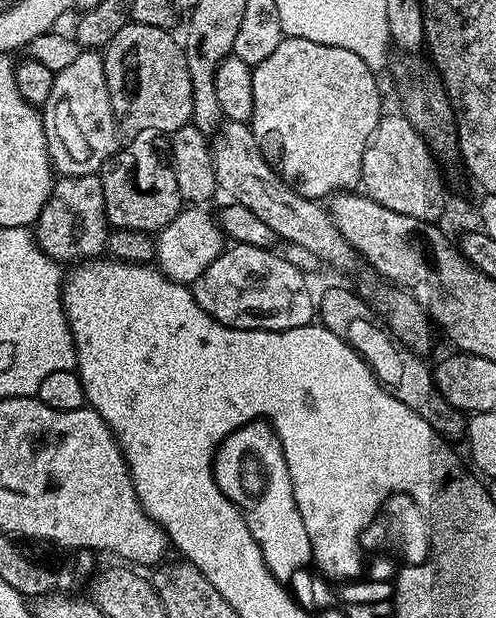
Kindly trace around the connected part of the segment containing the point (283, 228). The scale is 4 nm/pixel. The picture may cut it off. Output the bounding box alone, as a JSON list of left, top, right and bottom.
[210,120,359,272]

